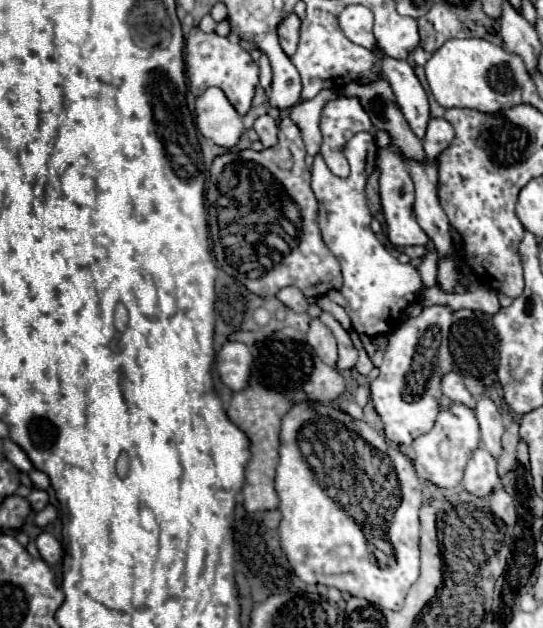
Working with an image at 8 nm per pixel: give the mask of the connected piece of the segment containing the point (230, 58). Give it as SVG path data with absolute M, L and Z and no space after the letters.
M194 27L186 39L186 75L190 79L190 89L198 97L208 87L220 87L228 101L240 115L246 115L252 105L252 97L258 83L258 67L250 53L240 47L232 37L220 37L216 33L204 33Z

